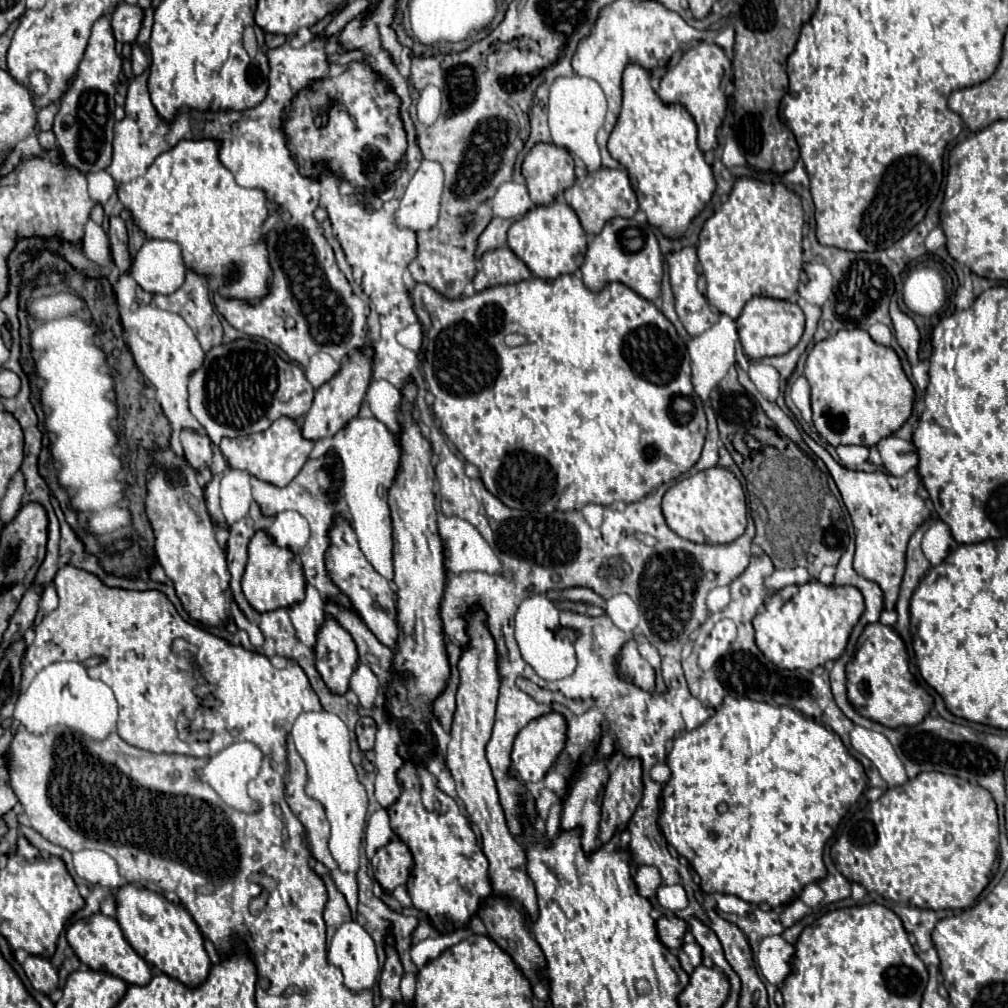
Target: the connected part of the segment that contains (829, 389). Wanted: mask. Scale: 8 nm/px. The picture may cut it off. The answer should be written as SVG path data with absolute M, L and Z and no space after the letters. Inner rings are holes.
M838 330L838 334L818 342L808 354L804 376L812 388L814 426L818 434L832 446L876 446L882 438L894 434L912 414L914 386L906 378L898 354L890 346L876 344L864 330Z

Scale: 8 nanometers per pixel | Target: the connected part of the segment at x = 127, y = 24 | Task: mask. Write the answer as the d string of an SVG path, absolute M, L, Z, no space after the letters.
M120 4L116 8L116 12L112 14L112 20L110 20L116 42L120 42L120 44L132 42L138 36L138 32L140 32L142 16L144 16L144 12L138 6Z

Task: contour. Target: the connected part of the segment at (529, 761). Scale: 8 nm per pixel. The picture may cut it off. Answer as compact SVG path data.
M548 712L548 714L540 716L540 718L534 718L516 736L514 750L512 750L512 770L518 770L524 782L544 780L546 772L552 768L558 754L564 750L566 730L568 730L566 718L562 714L558 714L558 712Z

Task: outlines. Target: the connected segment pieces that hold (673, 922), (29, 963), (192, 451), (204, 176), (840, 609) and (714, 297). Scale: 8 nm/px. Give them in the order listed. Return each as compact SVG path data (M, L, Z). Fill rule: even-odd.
M664 916L656 922L658 926L658 936L664 946L670 950L678 950L684 944L684 934L688 930L688 924L682 918L676 916Z
M28 956L22 966L24 966L24 972L26 972L30 984L36 990L40 990L44 994L50 994L52 990L58 988L58 974L56 974L56 968L50 964L48 958Z
M184 428L180 432L180 442L184 448L184 456L186 460L196 468L202 470L206 464L210 464L212 460L212 442L206 434L198 434L190 428Z
M202 138L202 140L180 140L174 148L170 148L168 152L162 152L154 164L148 168L148 172L142 176L142 178L136 178L132 180L130 184L126 186L120 186L118 188L118 198L122 202L122 206L130 212L132 216L132 222L144 232L146 240L154 240L154 238L160 238L160 240L172 240L172 242L178 242L180 248L182 248L182 256L184 256L184 264L200 274L200 276L206 276L206 278L226 278L224 284L218 284L218 294L222 298L228 298L228 300L242 300L242 302L248 302L248 304L258 304L270 290L270 282L272 282L272 268L270 268L270 260L268 260L268 244L266 244L266 238L262 234L262 224L264 220L268 218L268 200L266 200L266 194L262 190L256 190L256 188L242 188L234 182L234 176L222 166L220 158L218 158L218 150L220 150L220 140L216 138Z
M808 582L802 586L786 586L778 590L766 608L756 614L754 630L756 630L756 644L762 654L774 662L782 670L814 670L816 666L824 666L830 660L838 660L848 644L850 632L856 626L864 612L864 598L858 588L854 586L824 586L820 582Z
M752 178L736 180L730 198L718 212L714 212L702 232L698 242L698 258L708 282L706 298L722 314L736 320L742 314L744 304L754 296L766 296L776 300L790 300L796 294L800 274L802 274L802 226L804 208L800 198L782 184L764 184Z

